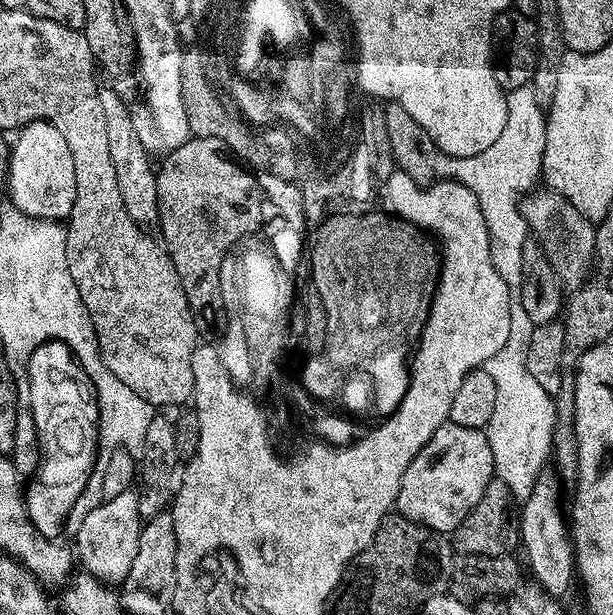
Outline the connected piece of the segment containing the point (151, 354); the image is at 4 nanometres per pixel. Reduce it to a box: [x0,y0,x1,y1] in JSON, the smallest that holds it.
[65,151,197,405]

